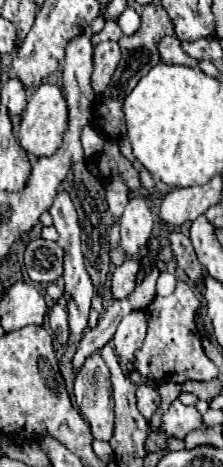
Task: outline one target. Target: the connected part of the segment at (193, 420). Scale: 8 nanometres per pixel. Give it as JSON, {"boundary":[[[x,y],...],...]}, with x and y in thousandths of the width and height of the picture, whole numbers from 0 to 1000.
{"boundary":[[[780,857],[726,891],[726,925],[744,934],[825,938],[870,916],[915,916],[888,878],[870,869],[825,869],[816,861]]]}

